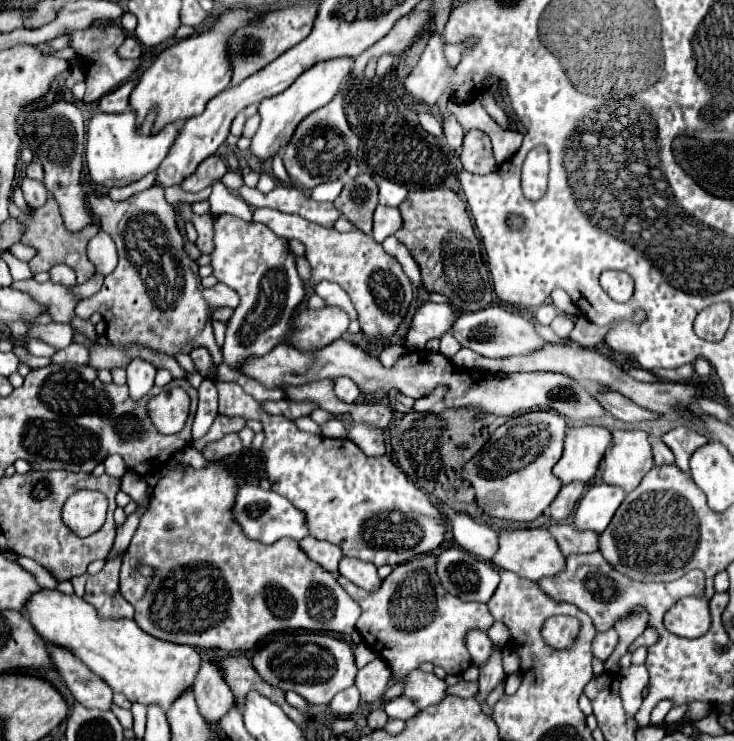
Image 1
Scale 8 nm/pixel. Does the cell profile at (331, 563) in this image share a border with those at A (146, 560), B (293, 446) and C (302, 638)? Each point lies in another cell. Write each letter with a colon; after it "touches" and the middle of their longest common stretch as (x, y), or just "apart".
A: touches (316, 560)
B: touches (330, 542)
C: apart

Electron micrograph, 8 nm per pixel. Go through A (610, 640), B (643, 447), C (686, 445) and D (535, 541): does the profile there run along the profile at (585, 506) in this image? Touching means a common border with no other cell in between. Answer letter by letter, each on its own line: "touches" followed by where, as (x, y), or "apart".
A: apart
B: touches (614, 486)
C: apart
D: apart

